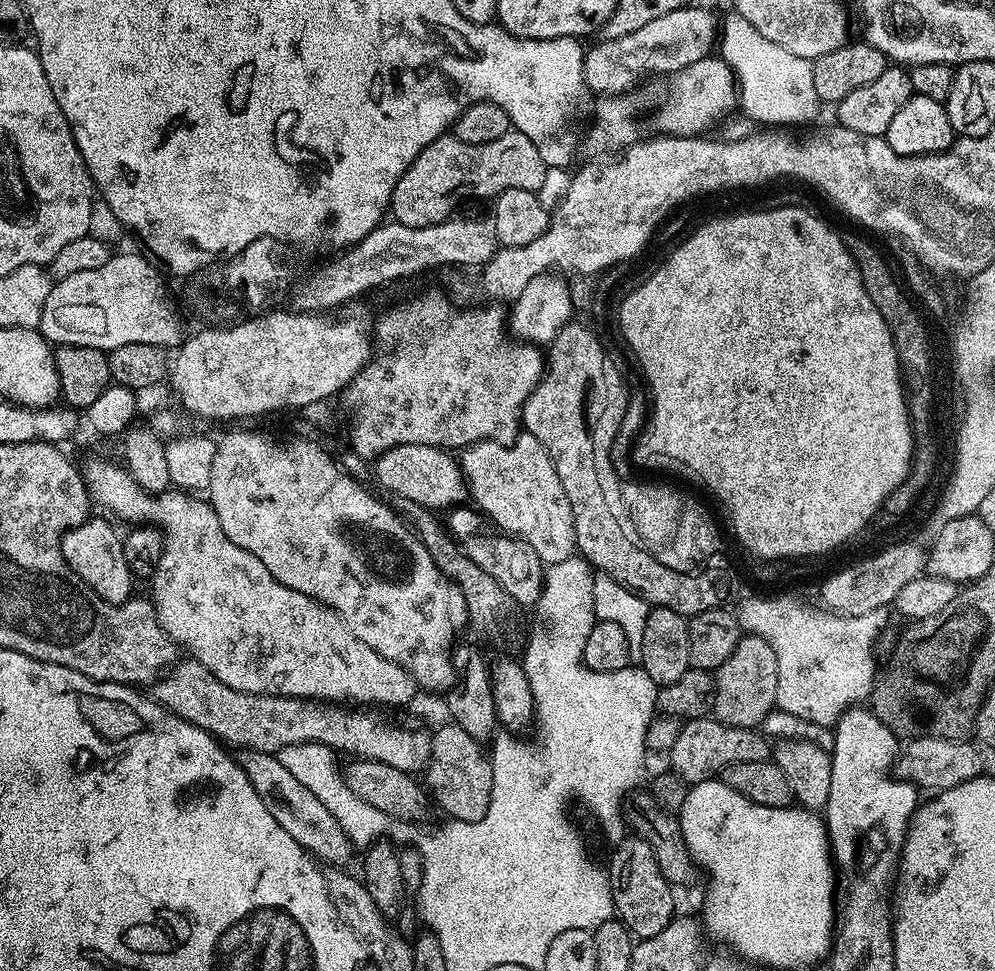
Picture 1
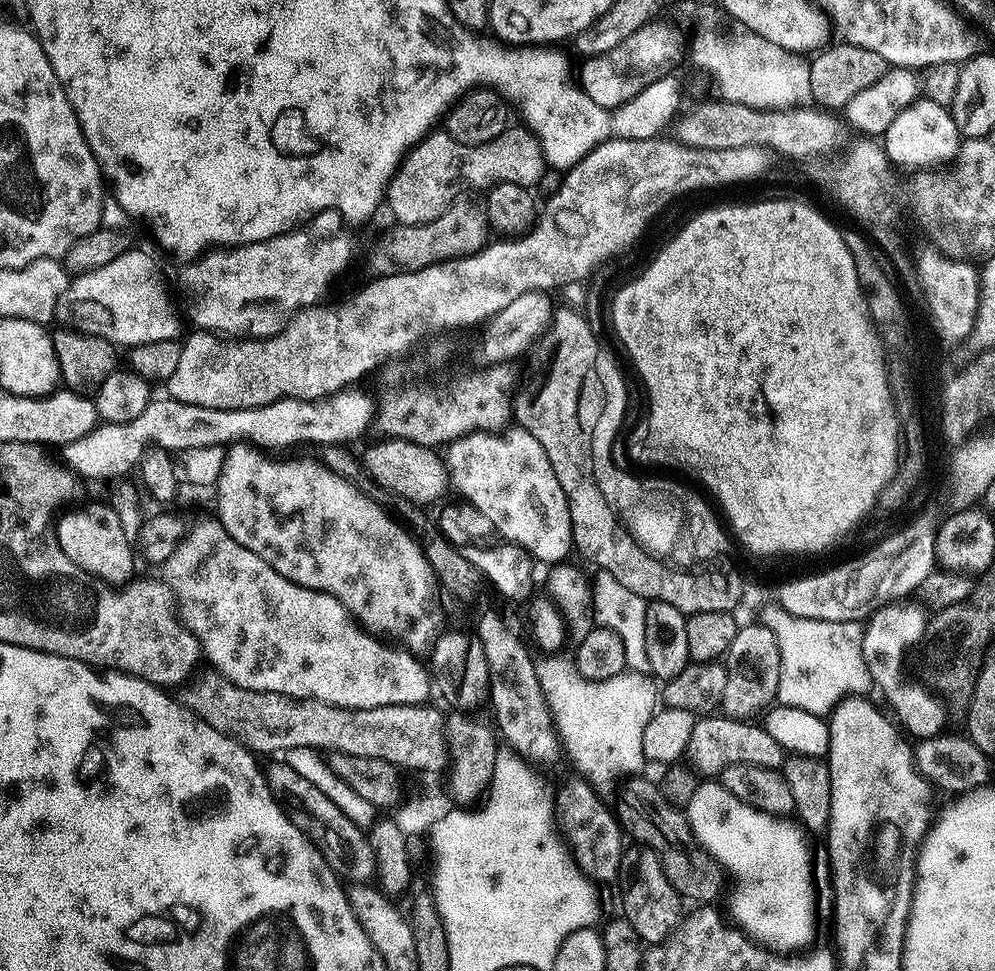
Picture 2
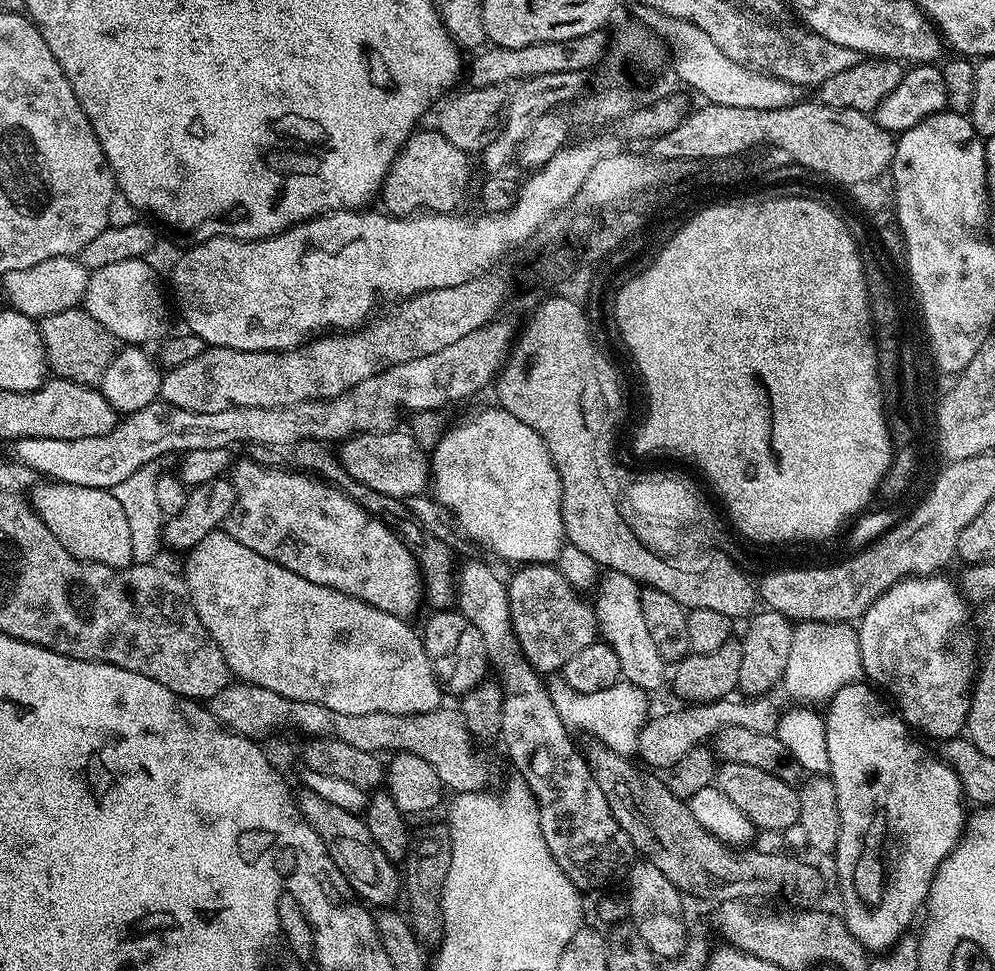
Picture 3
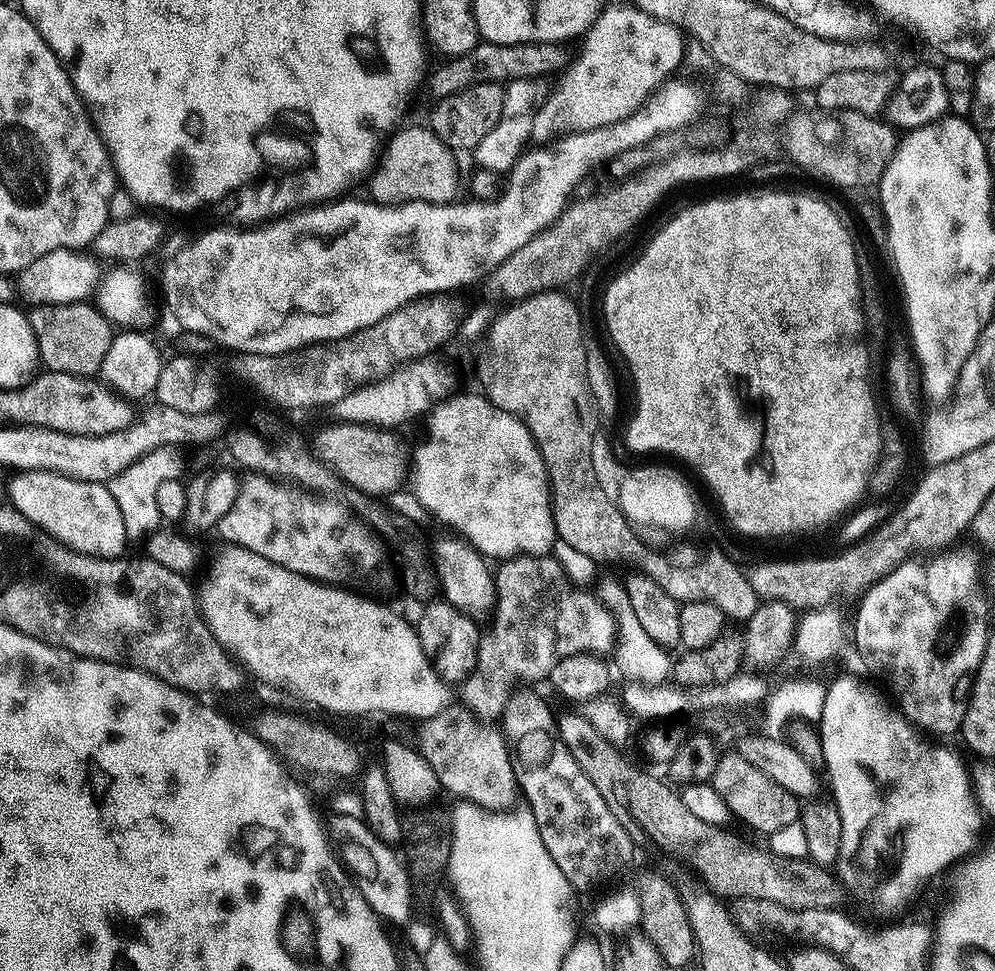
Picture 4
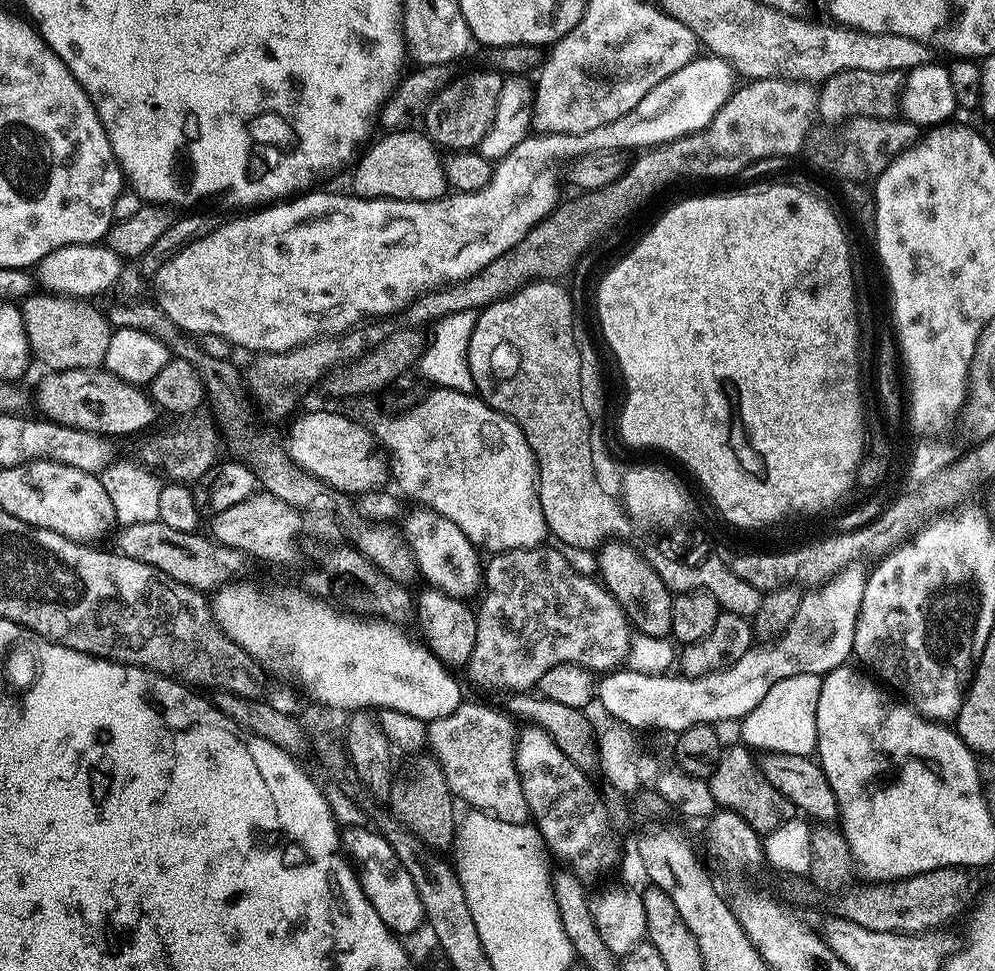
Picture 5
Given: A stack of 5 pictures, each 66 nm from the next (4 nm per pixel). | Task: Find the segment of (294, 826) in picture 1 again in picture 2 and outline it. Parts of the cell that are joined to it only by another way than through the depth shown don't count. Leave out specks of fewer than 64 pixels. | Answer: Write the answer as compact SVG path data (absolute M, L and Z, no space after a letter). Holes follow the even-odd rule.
M287 762L267 765L266 779L270 790L280 801L283 809L298 826L314 842L314 846L326 858L329 869L340 877L341 881L352 886L364 886L376 875L376 859L370 846L365 829L355 824L314 782L306 782L302 774L298 774Z

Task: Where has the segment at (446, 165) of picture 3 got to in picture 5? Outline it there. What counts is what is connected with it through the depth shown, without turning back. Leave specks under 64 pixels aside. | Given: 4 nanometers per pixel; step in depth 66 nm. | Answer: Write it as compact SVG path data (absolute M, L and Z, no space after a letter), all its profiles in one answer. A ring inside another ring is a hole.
M416 130L381 135L381 140L373 139L359 153L352 172L351 195L367 200L438 200L449 191L444 167L439 155L436 156L437 147L423 131L412 131Z

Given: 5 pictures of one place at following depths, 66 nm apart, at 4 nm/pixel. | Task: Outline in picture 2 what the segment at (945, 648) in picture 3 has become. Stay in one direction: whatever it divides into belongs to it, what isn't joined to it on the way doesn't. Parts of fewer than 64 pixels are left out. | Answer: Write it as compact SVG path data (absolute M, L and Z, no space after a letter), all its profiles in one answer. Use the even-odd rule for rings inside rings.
M912 602L887 604L885 608L880 608L868 617L863 625L861 652L873 685L877 689L880 687L885 702L892 707L891 715L895 723L909 737L916 736L917 741L923 741L941 735L945 731L944 723L948 720L948 712L944 709L945 701L929 685L928 689L926 685L919 684L916 680L908 680L907 674L904 673L904 659L907 658L908 651L923 636L925 639L930 628L930 616L924 613L925 605L908 603Z

